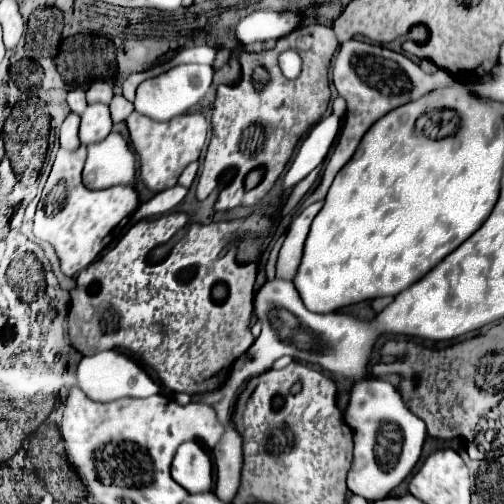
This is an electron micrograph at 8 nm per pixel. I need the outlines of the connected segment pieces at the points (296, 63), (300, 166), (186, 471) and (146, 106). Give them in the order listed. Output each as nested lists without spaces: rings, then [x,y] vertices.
[[[284,51],[280,57],[278,57],[278,63],[280,63],[280,69],[284,73],[284,77],[288,79],[296,79],[300,75],[300,69],[302,69],[302,59],[296,51]]]
[[[328,115],[312,127],[308,137],[302,141],[288,173],[284,175],[282,189],[294,187],[298,181],[302,181],[312,169],[316,169],[324,161],[338,135],[338,129],[340,129],[340,119],[336,121],[336,115]]]
[[[186,441],[178,447],[172,461],[172,479],[188,493],[210,491],[212,463],[196,441]]]
[[[180,65],[170,69],[168,73],[162,73],[154,79],[146,79],[140,83],[134,99],[134,109],[154,121],[168,121],[170,117],[178,117],[186,113],[190,107],[194,107],[208,91],[214,77],[212,65]]]

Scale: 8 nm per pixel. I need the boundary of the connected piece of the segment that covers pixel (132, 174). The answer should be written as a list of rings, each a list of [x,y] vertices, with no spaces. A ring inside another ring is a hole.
[[[110,133],[104,141],[88,147],[88,157],[82,173],[88,189],[108,189],[116,185],[136,189],[136,153],[120,135]]]

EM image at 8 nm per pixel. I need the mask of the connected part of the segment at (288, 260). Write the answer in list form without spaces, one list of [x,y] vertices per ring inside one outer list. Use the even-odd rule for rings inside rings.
[[[322,201],[312,203],[292,221],[292,225],[286,233],[286,239],[282,243],[282,249],[278,253],[278,261],[276,261],[276,277],[278,279],[286,279],[286,281],[294,279],[300,259],[302,259],[302,249],[304,249],[306,235],[310,231],[310,223],[316,217],[316,213],[322,209],[322,205],[324,205]]]

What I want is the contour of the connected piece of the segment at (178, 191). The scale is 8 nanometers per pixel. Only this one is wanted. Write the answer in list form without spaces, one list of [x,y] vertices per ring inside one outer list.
[[[174,185],[162,193],[156,193],[150,201],[142,203],[136,213],[134,213],[134,219],[140,221],[144,217],[152,217],[152,215],[162,215],[162,213],[168,213],[172,211],[184,197],[186,197],[188,189],[182,187],[182,185]]]

